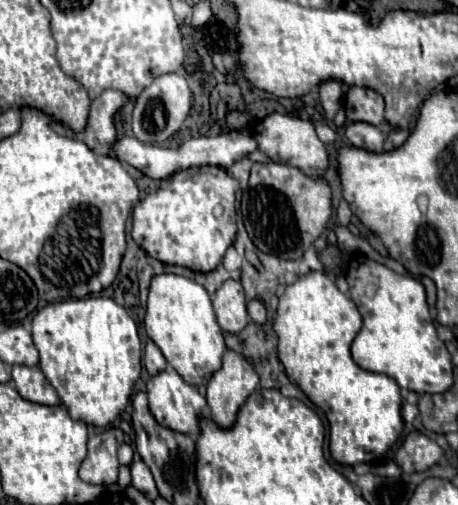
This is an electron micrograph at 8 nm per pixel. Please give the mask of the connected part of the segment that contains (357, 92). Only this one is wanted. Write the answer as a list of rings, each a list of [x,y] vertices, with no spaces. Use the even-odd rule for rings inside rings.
[[[352,86],[346,94],[346,116],[352,122],[368,122],[378,126],[384,120],[384,100],[372,88]]]

